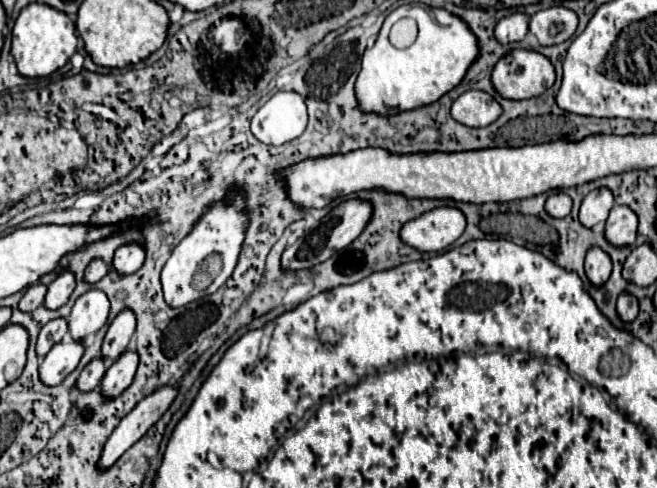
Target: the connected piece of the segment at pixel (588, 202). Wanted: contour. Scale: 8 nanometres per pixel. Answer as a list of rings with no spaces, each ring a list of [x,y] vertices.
[[[606,188],[592,190],[592,192],[582,200],[578,220],[580,220],[586,228],[604,226],[606,214],[610,212],[612,206],[614,206],[614,196],[610,194],[610,190],[606,190]]]

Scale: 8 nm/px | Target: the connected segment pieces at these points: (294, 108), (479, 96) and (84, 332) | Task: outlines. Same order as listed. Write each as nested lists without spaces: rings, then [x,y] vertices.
[[[276,92],[252,118],[252,134],[272,146],[282,146],[306,130],[306,104],[298,92]]]
[[[480,90],[464,92],[454,100],[450,110],[456,122],[472,128],[484,128],[492,124],[500,116],[500,112],[502,112],[500,104],[490,94]]]
[[[88,290],[82,294],[72,308],[68,318],[68,334],[72,340],[82,342],[90,334],[96,334],[108,320],[110,302],[100,290]]]

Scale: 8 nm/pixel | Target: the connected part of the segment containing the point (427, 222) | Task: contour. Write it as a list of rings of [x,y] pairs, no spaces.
[[[434,208],[402,228],[402,240],[422,252],[440,252],[448,248],[466,226],[466,218],[458,208]]]

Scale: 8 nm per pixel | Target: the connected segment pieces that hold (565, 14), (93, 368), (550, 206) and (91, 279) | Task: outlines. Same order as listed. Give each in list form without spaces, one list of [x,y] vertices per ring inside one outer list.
[[[552,6],[546,10],[536,12],[530,18],[528,32],[532,32],[542,46],[562,44],[572,38],[578,26],[576,12],[564,8],[564,6]]]
[[[102,358],[92,360],[92,362],[80,372],[80,376],[78,376],[78,380],[76,380],[76,388],[82,390],[82,392],[94,390],[94,388],[100,384],[104,372],[106,372],[106,366],[104,366]]]
[[[556,192],[552,194],[548,200],[546,200],[546,212],[552,216],[552,218],[564,218],[570,214],[570,208],[572,208],[572,202],[570,202],[570,196],[564,194],[564,192]]]
[[[94,260],[88,264],[86,272],[84,272],[84,282],[88,284],[96,284],[98,280],[102,280],[108,274],[108,266],[102,260]]]

